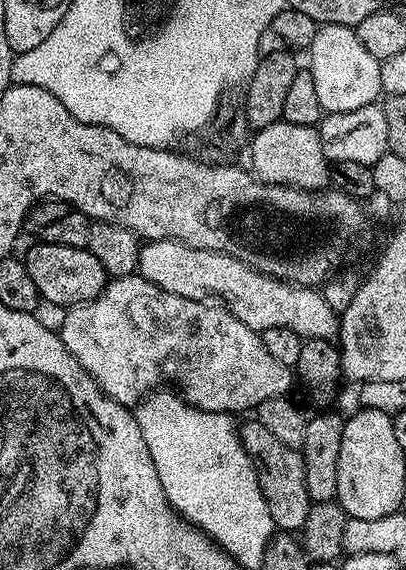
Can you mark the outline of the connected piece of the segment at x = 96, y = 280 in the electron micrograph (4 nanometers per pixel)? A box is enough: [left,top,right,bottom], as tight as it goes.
[24,242,108,306]

